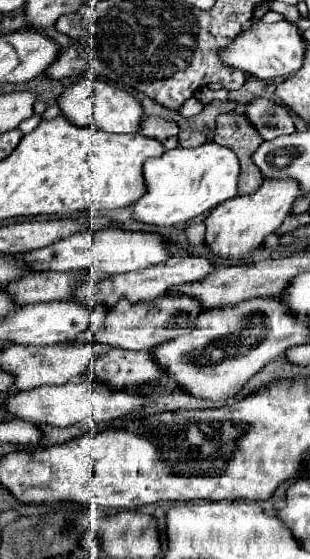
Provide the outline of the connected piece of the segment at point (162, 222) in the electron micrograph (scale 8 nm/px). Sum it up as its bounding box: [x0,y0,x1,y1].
[132,141,240,227]

